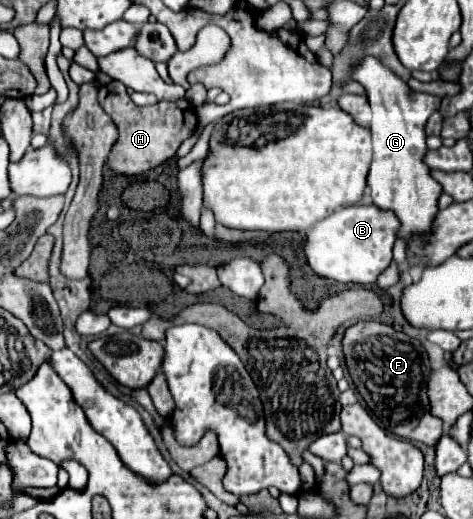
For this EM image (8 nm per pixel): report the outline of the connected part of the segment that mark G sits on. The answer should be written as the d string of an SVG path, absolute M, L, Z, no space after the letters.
M364 58L364 62L360 62L352 72L352 78L366 88L366 96L372 106L374 158L368 174L372 200L376 206L396 212L402 222L398 236L410 240L414 234L428 232L432 218L438 212L440 184L430 178L430 168L422 162L422 156L426 152L424 126L430 114L438 110L440 98L412 92L376 58Z

